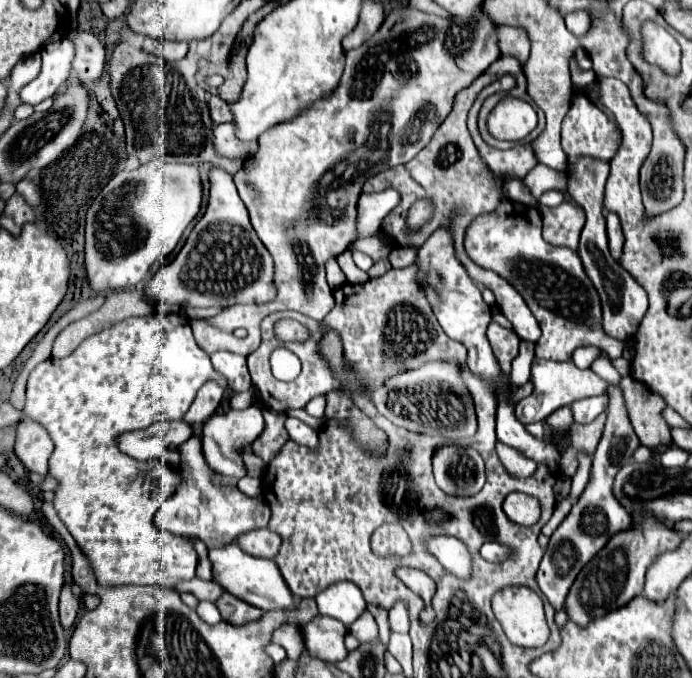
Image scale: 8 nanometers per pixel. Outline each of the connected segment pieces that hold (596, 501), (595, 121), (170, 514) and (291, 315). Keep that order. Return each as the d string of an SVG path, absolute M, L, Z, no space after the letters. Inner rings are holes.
M605 353L601 355L601 359L597 359L591 365L591 369L613 385L611 387L609 417L607 417L607 423L605 423L603 437L601 437L601 441L597 445L597 451L595 451L591 479L589 479L583 495L573 505L571 513L563 519L563 523L551 535L549 547L543 555L543 561L541 561L539 571L537 571L537 585L557 611L563 607L563 599L567 597L567 591L571 589L571 583L575 581L577 573L589 563L589 559L607 543L607 539L611 535L615 535L617 531L623 531L625 527L631 527L631 515L623 509L623 505L613 495L613 481L615 481L615 475L619 473L619 467L623 465L623 461L633 459L631 453L639 447L639 439L637 439L637 435L635 435L635 431L629 423L621 393L617 389L621 375L615 371L615 367L611 365L611 361L607 359Z
M581 91L573 95L571 109L565 115L563 147L569 164L575 163L579 157L585 155L587 157L593 157L593 159L609 161L615 155L615 149L617 149L617 133L615 133L615 127L609 123L609 119Z
M192 436L181 445L181 479L177 491L159 507L155 515L155 525L163 531L175 535L195 535L207 547L231 543L237 535L247 533L251 529L267 527L269 523L269 505L267 501L255 501L243 495L237 487L215 485L213 469L207 465L203 457L202 442L199 437Z
M281 311L281 313L271 313L267 315L263 321L261 321L261 345L255 353L251 353L247 357L247 366L249 373L251 373L251 381L253 385L257 387L259 391L259 399L276 411L287 412L288 409L299 409L304 408L305 405L317 395L326 395L329 391L339 391L341 389L341 384L334 378L333 371L329 371L329 365L323 363L323 357L319 357L317 353L317 339L321 337L321 325L301 313L295 313L295 311ZM279 319L297 319L301 325L307 327L309 331L309 339L307 341L277 341L275 337L275 323ZM277 345L295 345L295 355L301 359L301 373L295 381L289 381L289 383L283 383L283 381L277 381L273 375L271 375L271 367L269 358L271 356L271 351L277 347Z

